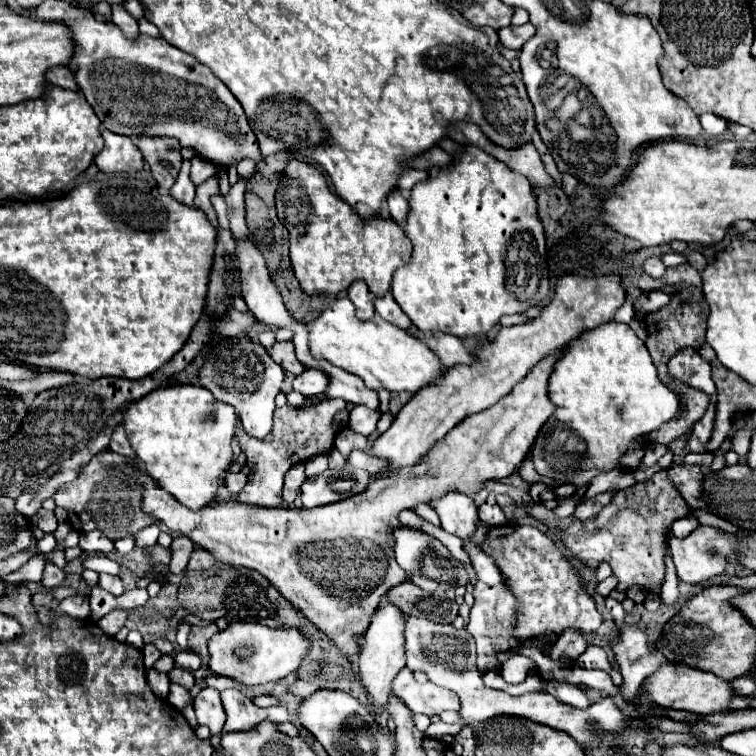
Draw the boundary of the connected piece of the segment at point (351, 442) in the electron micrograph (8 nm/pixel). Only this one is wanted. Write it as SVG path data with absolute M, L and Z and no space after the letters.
M341 429L335 437L335 449L339 449L345 459L349 459L349 453L353 449L365 449L367 447L367 437L351 433L351 429Z

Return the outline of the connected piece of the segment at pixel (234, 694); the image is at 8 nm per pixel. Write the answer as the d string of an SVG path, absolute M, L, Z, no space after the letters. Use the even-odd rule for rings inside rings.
M223 691L221 701L227 713L225 731L249 731L263 721L271 721L271 723L289 721L289 713L285 707L275 705L275 707L259 709L241 691Z

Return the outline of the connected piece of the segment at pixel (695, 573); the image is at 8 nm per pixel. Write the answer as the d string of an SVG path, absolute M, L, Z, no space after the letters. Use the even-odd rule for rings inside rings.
M699 525L689 537L691 537L689 545L683 543L685 539L677 539L677 537L671 537L671 543L669 543L673 561L675 561L675 567L677 567L677 577L683 583L699 585L699 583L705 583L705 581L721 575L725 571L725 567L727 567L727 559L737 553L735 537L729 535L729 533L723 533L723 531L715 529L715 527Z

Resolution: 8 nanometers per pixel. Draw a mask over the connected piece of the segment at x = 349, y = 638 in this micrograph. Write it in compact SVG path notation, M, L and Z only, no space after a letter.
M545 357L509 395L493 407L463 419L445 439L435 443L421 463L395 471L389 469L371 481L361 495L327 507L283 509L219 501L191 511L155 485L149 475L133 467L123 467L123 473L143 483L143 513L165 523L169 531L187 535L217 561L259 571L351 659L361 651L361 637L381 597L391 587L407 581L407 573L395 563L395 553L391 551L391 527L401 525L397 519L399 511L413 509L449 491L475 495L485 481L509 477L525 459L543 423L551 417L553 405L547 395L547 381L557 357Z

